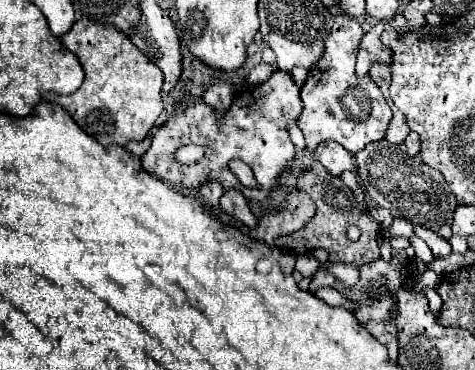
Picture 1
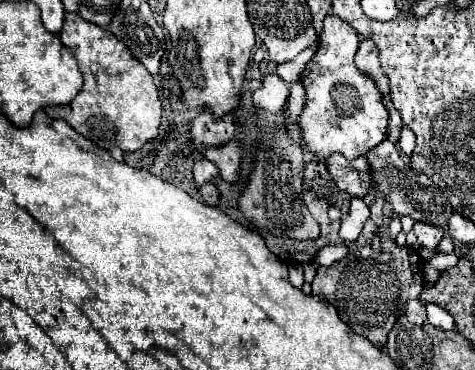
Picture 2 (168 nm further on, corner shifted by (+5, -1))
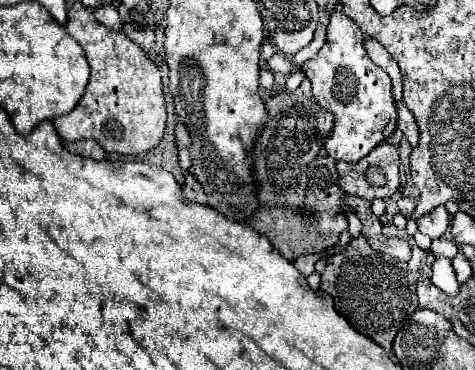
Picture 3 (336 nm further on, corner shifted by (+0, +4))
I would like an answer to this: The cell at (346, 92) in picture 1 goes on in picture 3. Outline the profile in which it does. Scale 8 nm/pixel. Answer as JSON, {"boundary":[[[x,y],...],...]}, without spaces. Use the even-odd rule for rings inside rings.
{"boundary":[[[340,10],[330,16],[326,44],[314,58],[302,64],[302,72],[312,82],[318,104],[336,116],[334,130],[324,142],[330,158],[354,164],[396,130],[396,104],[390,90],[390,76],[368,58],[362,30]]]}

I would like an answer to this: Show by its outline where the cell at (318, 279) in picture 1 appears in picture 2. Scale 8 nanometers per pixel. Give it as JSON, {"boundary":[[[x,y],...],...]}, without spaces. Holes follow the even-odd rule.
{"boundary":[[[393,245],[393,255],[391,255],[389,263],[377,263],[377,261],[367,261],[367,259],[357,259],[353,255],[347,255],[345,259],[337,261],[329,267],[319,267],[311,287],[313,287],[313,295],[325,297],[341,313],[339,317],[355,333],[367,337],[375,347],[383,347],[391,327],[395,325],[397,317],[403,311],[403,301],[407,301],[409,297],[419,297],[423,291],[423,267],[421,265],[423,263],[421,263],[421,257],[417,251],[413,251],[408,246],[397,247],[397,245]]]}

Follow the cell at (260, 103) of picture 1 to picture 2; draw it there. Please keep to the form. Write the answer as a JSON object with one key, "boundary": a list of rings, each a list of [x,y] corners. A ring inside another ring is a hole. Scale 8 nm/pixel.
{"boundary":[[[229,141],[219,147],[201,147],[201,155],[213,163],[217,163],[223,181],[235,183],[239,177],[239,167],[241,167],[241,155],[243,155],[243,145],[239,141]]]}

